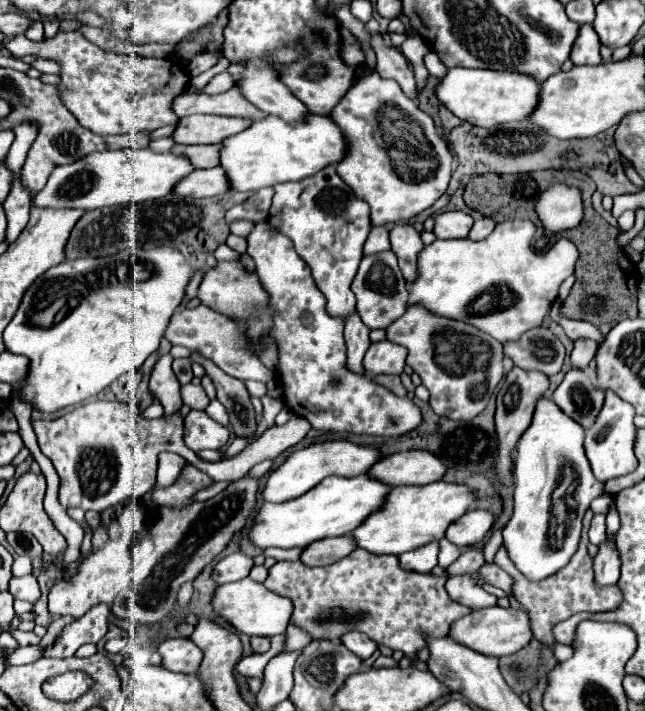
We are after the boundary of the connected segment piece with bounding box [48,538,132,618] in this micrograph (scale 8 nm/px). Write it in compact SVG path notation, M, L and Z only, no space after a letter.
M132 538L106 542L98 552L94 552L90 558L86 558L84 564L80 566L78 574L70 582L60 580L58 584L54 584L54 588L50 590L50 596L48 596L48 612L60 614L60 616L70 614L74 618L80 618L82 614L86 614L86 610L94 608L96 604L102 604L102 602L112 604L114 598L124 590L124 586L126 586L124 580L128 576L132 576L130 546L132 546Z

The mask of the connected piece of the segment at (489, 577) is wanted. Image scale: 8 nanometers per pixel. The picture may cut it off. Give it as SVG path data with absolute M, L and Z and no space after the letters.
M484 562L484 566L480 568L480 576L484 582L496 586L496 588L502 588L506 594L510 594L510 588L512 588L512 580L510 576L496 564L488 564Z

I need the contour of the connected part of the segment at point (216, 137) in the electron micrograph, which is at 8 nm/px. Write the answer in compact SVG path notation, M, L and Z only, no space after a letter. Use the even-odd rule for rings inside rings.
M194 114L178 122L172 138L178 144L220 144L228 136L246 130L250 124L252 120L240 116Z

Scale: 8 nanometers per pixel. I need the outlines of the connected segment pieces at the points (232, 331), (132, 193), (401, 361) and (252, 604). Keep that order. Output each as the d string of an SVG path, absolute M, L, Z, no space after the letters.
M200 304L194 310L180 310L172 316L170 326L166 330L166 340L170 344L186 346L188 350L198 352L202 358L214 362L218 368L222 368L226 374L238 378L238 380L258 380L258 382L270 382L274 378L274 372L268 370L250 350L248 342L244 338L244 324L236 324L234 320L226 320L226 316L214 312L212 308L206 308Z
M150 148L144 150L104 150L92 152L82 160L76 160L68 166L58 166L50 174L50 180L38 196L34 196L34 206L50 206L50 208L102 208L116 206L128 202L146 202L156 200L174 190L178 180L186 178L194 170L192 162L182 156L174 156L172 152L160 154Z
M382 340L370 344L366 356L364 356L364 368L366 372L378 376L378 374L402 374L406 366L406 348L398 346L394 342Z
M244 578L238 582L224 584L216 590L214 596L214 610L224 616L238 632L244 632L248 636L276 636L282 634L290 622L292 616L292 600L286 596L280 596L276 592L270 592L264 584L254 582L252 578Z

